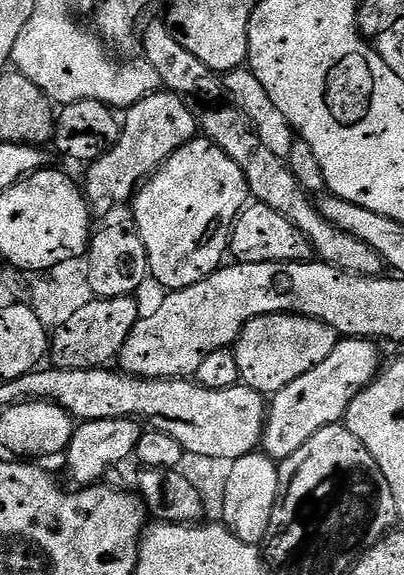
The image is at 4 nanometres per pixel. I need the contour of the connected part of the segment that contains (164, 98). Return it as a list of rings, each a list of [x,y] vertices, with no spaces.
[[[165,89],[128,108],[120,127],[118,144],[85,168],[84,194],[95,216],[106,215],[121,203],[129,204],[139,186],[146,182],[176,149],[190,143],[200,128],[191,104],[183,96]]]

